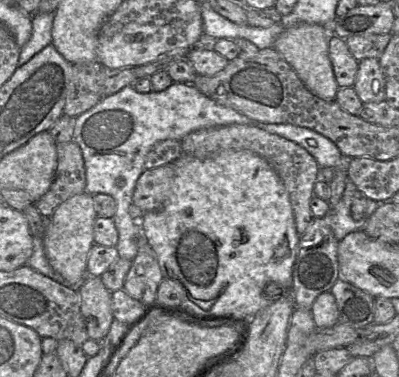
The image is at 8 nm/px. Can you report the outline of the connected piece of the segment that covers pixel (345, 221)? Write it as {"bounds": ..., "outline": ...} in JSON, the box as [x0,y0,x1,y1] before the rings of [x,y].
{"bounds":[324,179,367,241],"outline":[[[347,179],[343,197],[339,204],[333,208],[324,217],[330,225],[335,238],[340,241],[348,234],[363,230],[367,220],[354,220],[351,212],[351,204],[356,191],[359,191],[355,184]]]}

